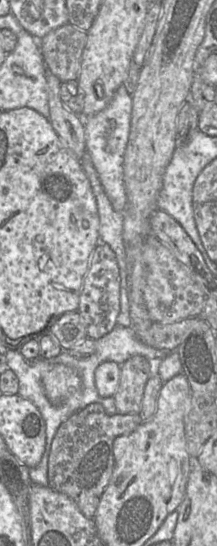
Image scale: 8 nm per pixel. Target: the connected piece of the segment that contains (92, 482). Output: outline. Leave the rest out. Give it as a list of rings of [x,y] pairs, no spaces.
[[[91,403],[85,408],[72,414],[57,429],[51,442],[48,456],[48,486],[53,490],[64,493],[71,498],[79,510],[89,519],[93,519],[100,502],[100,498],[108,485],[113,468],[113,441],[116,437],[133,432],[141,423],[138,414],[108,415],[99,403]]]

